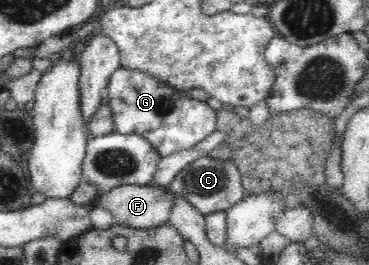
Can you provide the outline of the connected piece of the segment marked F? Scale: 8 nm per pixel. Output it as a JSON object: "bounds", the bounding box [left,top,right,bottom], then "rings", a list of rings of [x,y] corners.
{"bounds":[99,185,173,229],"rings":[[[121,185],[104,193],[99,203],[112,213],[115,224],[151,229],[169,222],[173,193],[166,187]]]}

